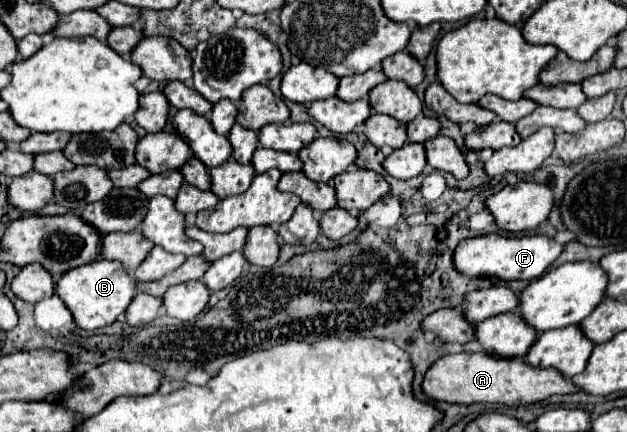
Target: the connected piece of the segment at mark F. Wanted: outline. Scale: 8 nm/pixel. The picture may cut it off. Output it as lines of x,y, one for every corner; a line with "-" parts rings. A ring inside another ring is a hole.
485,234
479,238
461,240
455,250
457,270
467,276
483,276
483,278
501,278
505,282
511,280
535,280
539,278
547,266
551,266
559,254
563,252
563,244
555,242
549,236
521,236
521,238
505,238
499,234

